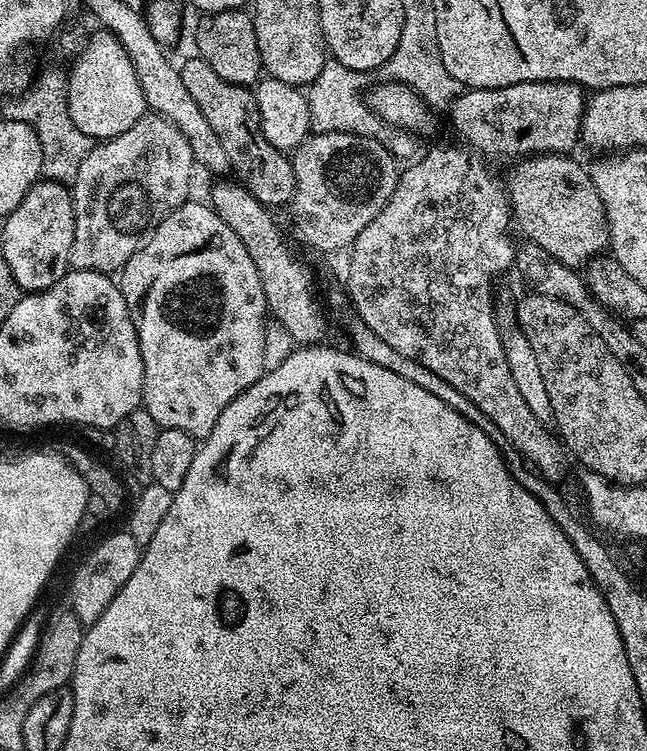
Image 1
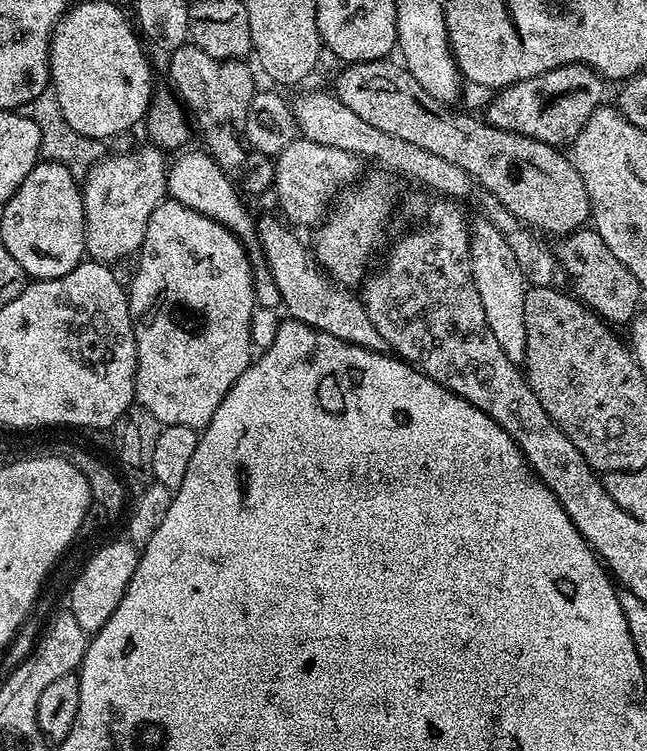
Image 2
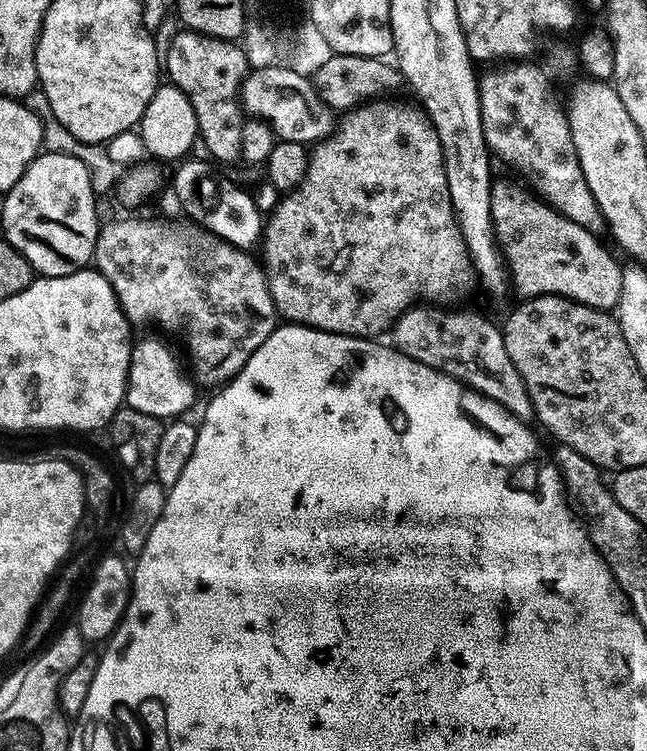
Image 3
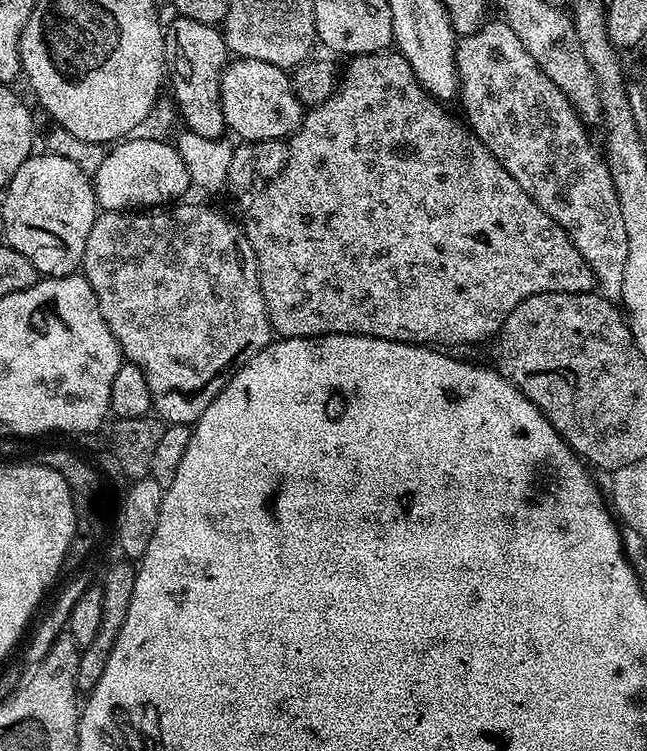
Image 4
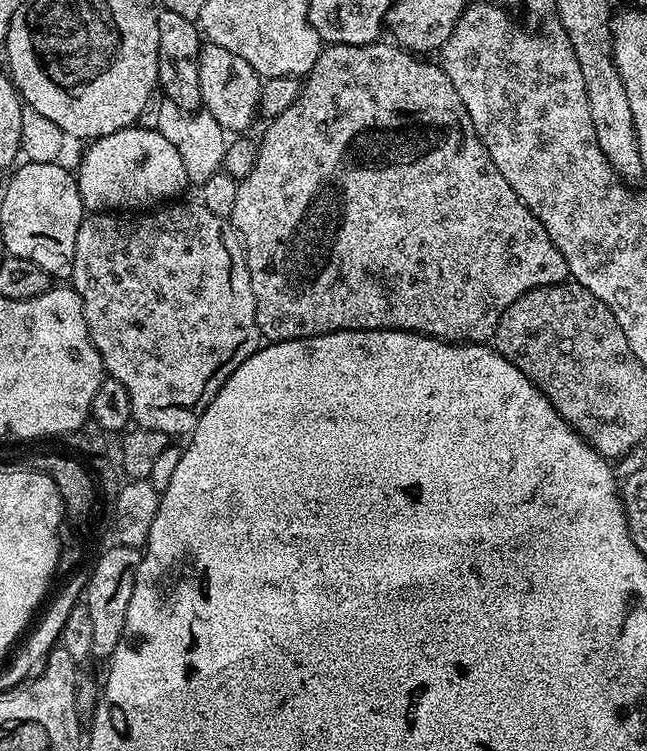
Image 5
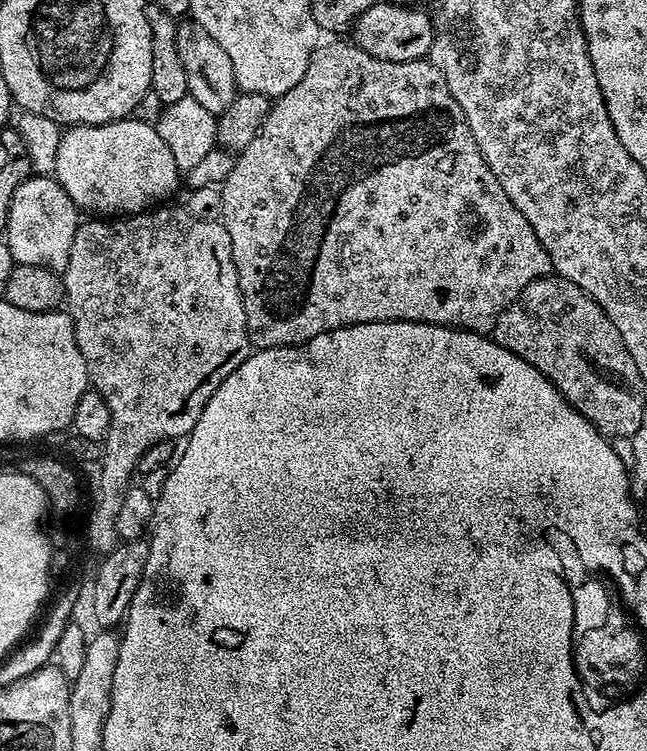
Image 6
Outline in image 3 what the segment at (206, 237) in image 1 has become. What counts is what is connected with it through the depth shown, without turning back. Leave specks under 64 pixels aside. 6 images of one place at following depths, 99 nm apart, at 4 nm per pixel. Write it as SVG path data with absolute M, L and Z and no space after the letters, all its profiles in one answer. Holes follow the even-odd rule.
M148 336L145 340L137 339L132 346L130 354L130 366L128 367L128 385L124 391L124 404L134 410L142 410L142 414L150 414L161 422L171 421L173 418L183 417L192 408L196 400L197 385L193 377L180 365L178 357L172 353L172 348L164 340L156 336Z

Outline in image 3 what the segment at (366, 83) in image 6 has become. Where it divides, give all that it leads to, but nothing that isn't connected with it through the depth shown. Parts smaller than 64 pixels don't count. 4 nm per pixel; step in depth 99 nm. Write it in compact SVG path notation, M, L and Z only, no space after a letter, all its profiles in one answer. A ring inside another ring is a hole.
M369 102L367 104L361 104L359 108L350 108L347 112L343 113L335 121L335 128L324 140L320 141L309 151L308 153L308 165L306 166L306 174L302 178L302 182L297 188L292 189L291 192L281 195L280 205L267 217L266 223L263 225L263 237L262 237L262 249L264 248L264 260L262 258L262 269L264 276L268 279L268 289L272 295L272 301L276 307L276 315L281 321L290 324L304 324L308 328L317 328L323 332L337 332L343 336L362 336L365 338L376 338L381 334L379 332L387 333L395 324L396 319L401 316L402 313L407 312L409 308L413 307L417 303L416 300L421 296L421 301L424 302L444 302L447 296L452 296L456 291L464 292L471 286L472 280L474 284L474 269L472 267L472 259L468 256L468 247L466 242L462 238L460 233L460 224L456 220L456 211L454 206L450 202L450 190L448 189L448 183L446 182L446 170L444 169L444 159L442 158L442 146L438 142L438 134L434 130L434 126L428 120L428 117L424 115L423 111L415 110L411 112L408 108L395 108L392 104L380 104L384 102ZM497 179L492 185L490 210L496 228L496 243L502 246L502 259L510 273L511 287L512 284L516 287L517 297L561 296L603 312L615 309L622 295L624 273L622 264L616 261L617 253L611 247L608 249L597 233L578 226L578 222L566 218L543 199L535 199L508 180Z

